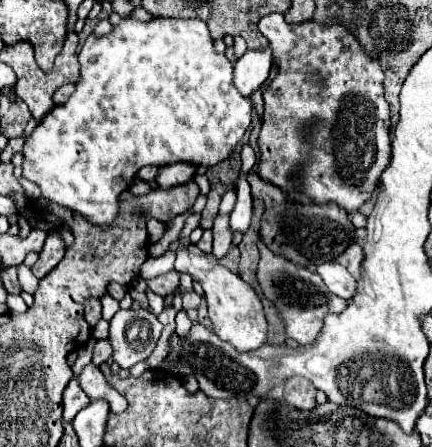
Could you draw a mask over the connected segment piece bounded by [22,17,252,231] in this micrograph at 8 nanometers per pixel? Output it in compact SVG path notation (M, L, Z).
M158 17L152 21L138 21L138 19L122 19L112 33L104 35L104 37L96 37L94 33L86 37L82 51L78 55L80 61L80 81L76 83L76 91L70 95L70 99L64 105L56 105L42 121L40 125L34 129L32 137L26 139L24 145L24 165L22 165L22 175L30 181L34 181L40 189L42 195L48 197L50 201L58 201L58 205L72 209L74 213L82 215L86 221L90 221L94 227L98 227L100 231L108 231L114 227L114 221L120 213L118 209L118 197L122 191L126 191L136 173L146 167L146 165L154 165L154 167L164 167L170 163L192 163L192 165L204 165L204 167L214 167L220 161L228 159L230 153L236 149L238 143L242 143L246 129L252 123L252 101L248 97L244 97L236 85L234 85L234 63L230 63L226 59L226 55L218 55L214 51L214 39L210 37L210 31L206 27L204 21L200 19L170 19L170 17Z

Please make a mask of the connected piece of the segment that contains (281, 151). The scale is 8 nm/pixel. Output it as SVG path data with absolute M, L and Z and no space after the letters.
M270 13L260 19L258 29L268 39L270 47L274 51L274 63L278 65L278 77L264 91L264 123L262 123L262 131L258 137L258 147L260 147L258 175L264 181L268 181L288 193L306 195L312 203L336 203L344 211L356 213L360 209L360 205L372 197L372 191L376 191L380 173L386 169L388 159L390 159L390 117L392 115L390 115L390 105L384 97L384 69L382 69L380 61L366 55L366 51L362 51L362 45L358 43L358 39L354 39L354 33L344 25L320 25L316 21L304 21L302 25L294 27L294 25L288 25L280 13Z

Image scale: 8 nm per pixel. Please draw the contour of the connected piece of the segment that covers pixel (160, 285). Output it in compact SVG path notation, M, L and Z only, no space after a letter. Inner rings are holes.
M170 271L168 275L162 275L162 277L156 277L156 279L148 279L146 285L156 295L166 297L166 295L170 295L176 289L176 285L178 285L178 273L176 271Z

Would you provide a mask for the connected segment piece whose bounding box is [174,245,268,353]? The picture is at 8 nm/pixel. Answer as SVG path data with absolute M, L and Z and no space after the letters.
M190 245L184 251L176 251L174 269L182 271L182 273L188 273L196 283L202 285L204 297L206 297L206 303L208 303L208 313L210 313L210 319L212 319L212 329L216 331L216 335L222 341L230 343L232 347L236 347L242 353L254 351L254 349L266 345L268 323L266 323L266 317L264 317L262 303L260 303L258 295L238 275L234 275L226 267L222 267L214 259L214 255L206 255L196 245Z

